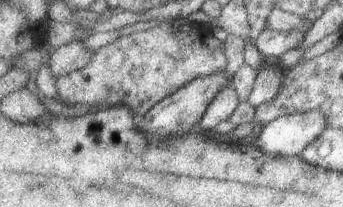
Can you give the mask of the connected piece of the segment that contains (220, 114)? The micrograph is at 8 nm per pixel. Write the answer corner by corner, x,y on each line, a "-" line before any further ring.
232,85
223,88
211,102
207,113
203,116
203,121
198,123
191,132
198,134
202,131
214,130
219,123
230,119
240,102
239,94

